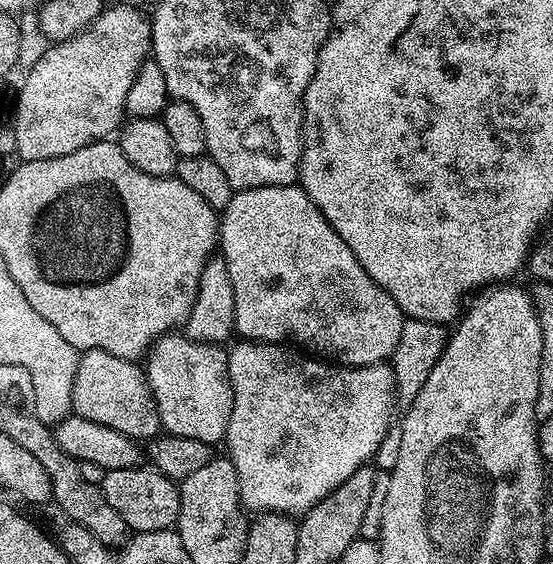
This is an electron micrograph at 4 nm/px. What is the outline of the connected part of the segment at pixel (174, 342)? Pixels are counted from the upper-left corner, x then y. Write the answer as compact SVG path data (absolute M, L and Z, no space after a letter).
M172 332L164 334L151 347L149 353L145 358L145 369L147 371L147 383L151 385L151 391L155 397L157 404L157 412L159 413L160 427L167 434L176 434L177 436L189 436L189 440L201 440L202 442L210 442L212 444L222 443L227 436L227 429L229 428L229 416L233 416L233 384L229 380L229 364L227 363L228 351L222 345L212 344L210 342L194 342L193 339L188 338L186 333Z

